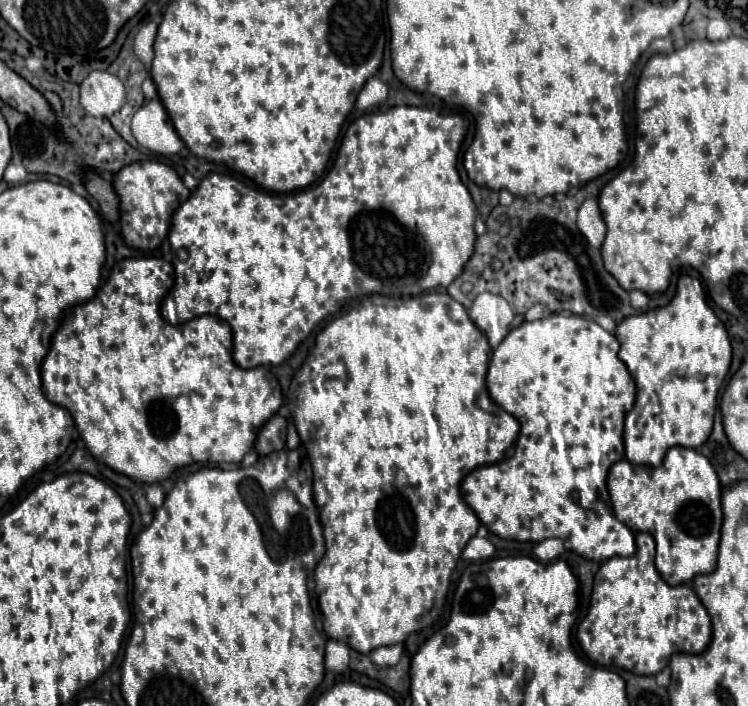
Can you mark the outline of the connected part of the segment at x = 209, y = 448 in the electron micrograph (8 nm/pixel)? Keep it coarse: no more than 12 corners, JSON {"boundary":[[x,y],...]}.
{"boundary":[[118,261],[40,367],[88,451],[140,483],[238,463],[282,403],[174,267]]}

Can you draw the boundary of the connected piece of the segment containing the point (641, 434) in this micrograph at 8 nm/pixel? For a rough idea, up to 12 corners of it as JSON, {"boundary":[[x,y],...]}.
{"boundary":[[700,281],[624,317],[626,459],[700,447],[732,359]]}

